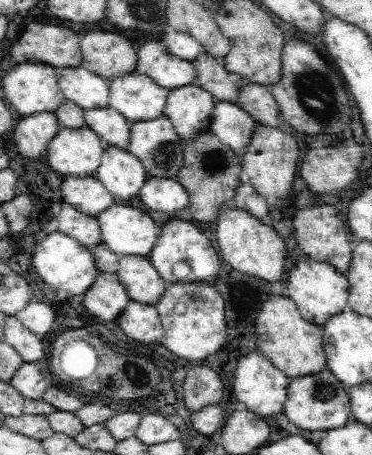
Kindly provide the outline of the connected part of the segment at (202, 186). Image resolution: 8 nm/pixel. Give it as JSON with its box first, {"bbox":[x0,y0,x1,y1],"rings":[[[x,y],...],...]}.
{"bbox":[176,131,242,230],"rings":[[[209,131],[198,134],[196,138],[183,142],[183,166],[176,174],[178,182],[182,183],[189,195],[189,209],[192,220],[203,224],[206,230],[216,222],[223,203],[228,203],[235,197],[238,184],[241,182],[242,163],[232,147],[226,146],[217,136]]]}

